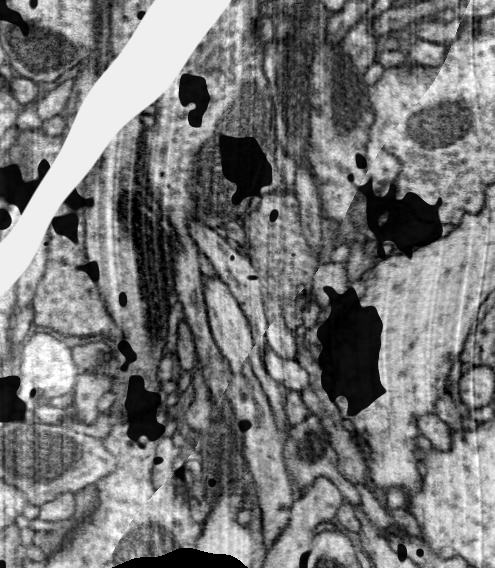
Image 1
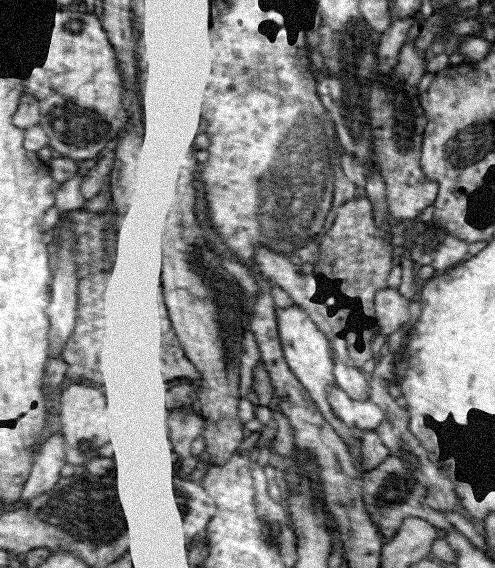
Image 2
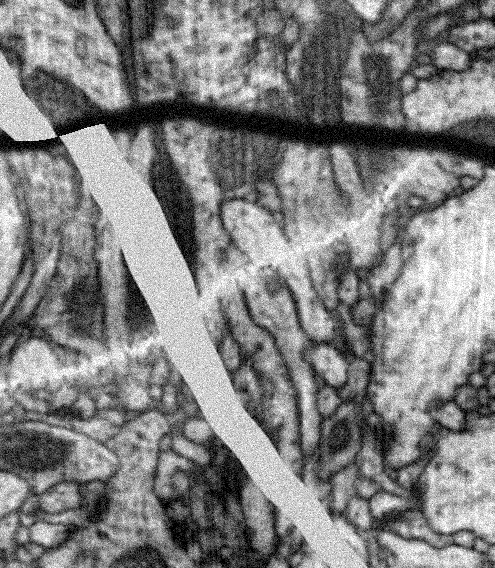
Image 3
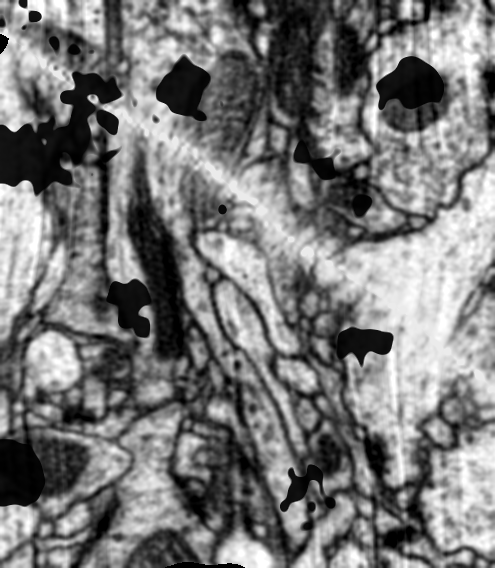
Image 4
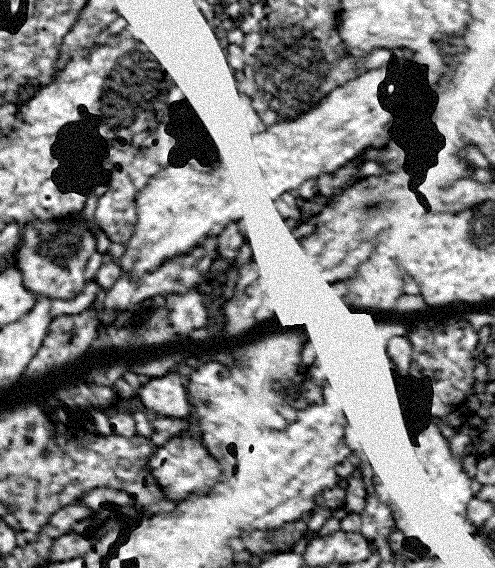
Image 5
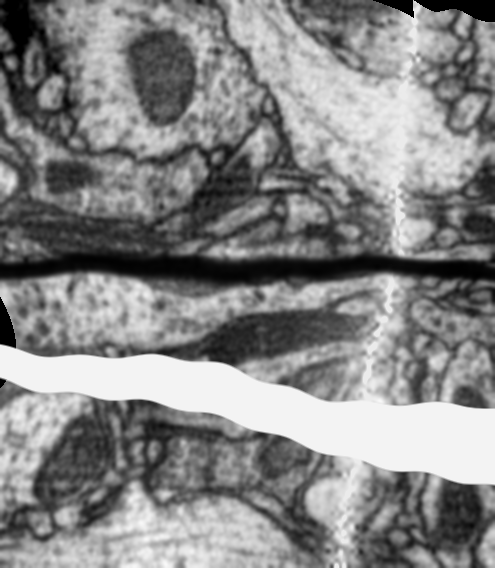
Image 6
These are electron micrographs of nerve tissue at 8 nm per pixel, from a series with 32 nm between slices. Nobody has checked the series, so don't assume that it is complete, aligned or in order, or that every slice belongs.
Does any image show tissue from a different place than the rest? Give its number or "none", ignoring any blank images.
5

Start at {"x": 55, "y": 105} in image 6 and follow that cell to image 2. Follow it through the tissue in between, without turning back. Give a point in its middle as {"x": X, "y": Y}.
{"x": 471, "y": 49}

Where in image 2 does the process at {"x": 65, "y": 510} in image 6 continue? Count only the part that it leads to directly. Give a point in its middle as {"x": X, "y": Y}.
{"x": 35, "y": 140}

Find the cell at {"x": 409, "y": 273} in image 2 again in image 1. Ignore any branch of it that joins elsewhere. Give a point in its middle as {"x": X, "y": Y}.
{"x": 360, "y": 264}

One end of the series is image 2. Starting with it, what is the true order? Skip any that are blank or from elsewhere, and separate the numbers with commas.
2, 1, 4, 3, 6

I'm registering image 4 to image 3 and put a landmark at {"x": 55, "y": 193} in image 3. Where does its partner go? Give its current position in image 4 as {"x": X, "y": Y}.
{"x": 84, "y": 195}

